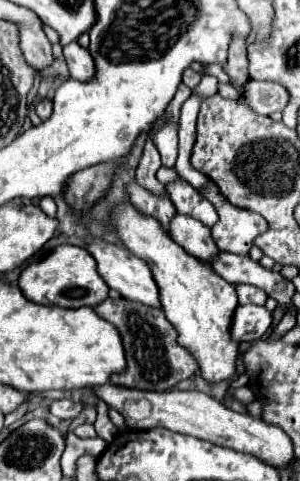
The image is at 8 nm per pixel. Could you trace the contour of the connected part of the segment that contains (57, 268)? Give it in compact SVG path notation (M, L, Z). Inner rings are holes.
M59 245L53 253L49 253L43 261L31 263L19 277L19 287L23 295L39 305L53 307L95 307L109 297L107 283L97 273L97 263L91 253L83 247L75 245Z

